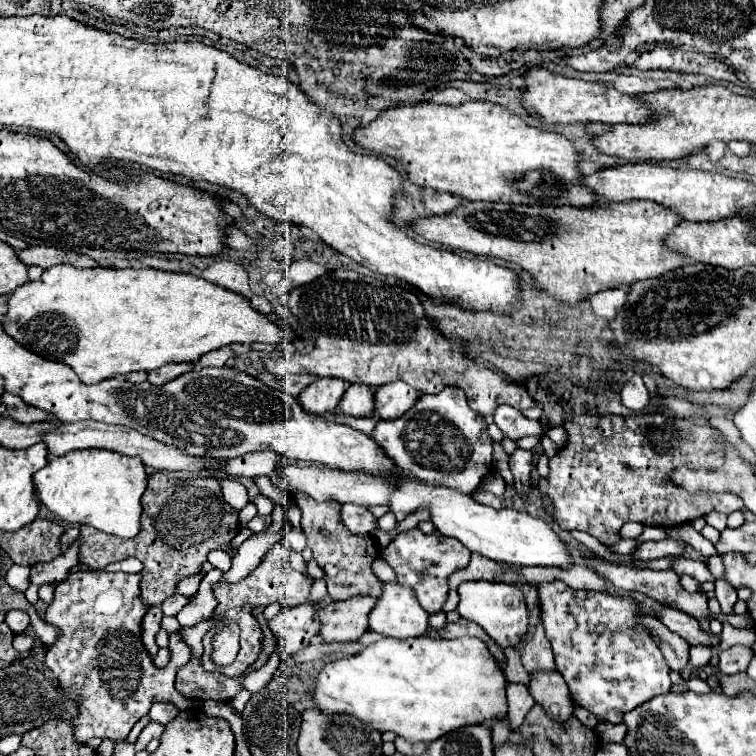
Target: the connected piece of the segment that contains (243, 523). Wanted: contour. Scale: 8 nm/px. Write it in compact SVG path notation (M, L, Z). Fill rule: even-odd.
M249 502L242 510L239 511L238 520L240 528L247 527L248 522L257 515L255 505Z

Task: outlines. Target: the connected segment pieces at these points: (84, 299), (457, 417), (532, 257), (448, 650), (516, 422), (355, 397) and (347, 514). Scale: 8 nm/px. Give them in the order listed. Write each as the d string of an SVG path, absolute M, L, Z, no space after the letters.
M68 264L44 270L42 278L20 286L8 300L4 330L24 348L54 362L68 364L84 384L96 384L128 372L152 372L164 364L198 362L204 354L228 344L280 344L296 337L286 323L279 326L266 314L252 308L250 300L216 286L200 276L164 272L156 268L86 268L78 270Z
M444 388L440 394L422 394L418 402L400 418L396 420L380 420L376 430L372 432L372 438L384 448L384 452L396 462L396 466L414 472L420 480L428 484L440 484L454 488L464 494L472 494L484 476L488 476L492 466L492 438L488 436L488 424L484 418L468 406L468 400L460 388Z
M638 200L598 202L588 208L464 202L444 216L420 218L412 222L410 228L426 240L444 246L514 262L532 274L538 290L550 294L558 302L574 304L600 290L628 286L632 280L646 280L682 266L686 258L678 252L668 252L662 242L678 222L682 222L682 218L672 210L656 202Z
M384 638L358 656L328 664L314 688L322 712L354 714L378 732L392 730L426 744L462 726L490 724L508 714L504 672L480 638Z
M506 404L496 410L494 422L504 432L504 436L508 436L514 442L524 438L524 436L542 436L544 434L540 422L528 420L526 416L522 416L520 410L506 406Z
M352 384L342 396L338 412L354 418L370 418L374 412L374 392L370 390L370 386Z
M342 504L340 518L350 534L368 534L376 528L376 520L372 520L372 516L368 516L368 510L362 506Z

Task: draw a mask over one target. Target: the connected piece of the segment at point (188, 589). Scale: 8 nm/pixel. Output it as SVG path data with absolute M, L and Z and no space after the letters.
M192 574L192 576L186 576L178 582L176 586L176 594L182 594L182 596L192 596L198 592L198 586L200 586L200 580L202 580L202 574Z

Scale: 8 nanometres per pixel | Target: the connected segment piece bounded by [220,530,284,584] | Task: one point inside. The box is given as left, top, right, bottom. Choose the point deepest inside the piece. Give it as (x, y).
(251, 551)

